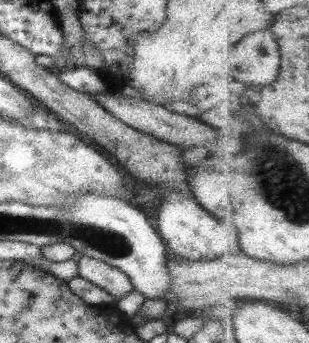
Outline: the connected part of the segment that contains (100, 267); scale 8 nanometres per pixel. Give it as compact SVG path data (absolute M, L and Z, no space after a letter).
M82 256L77 262L78 277L106 290L116 300L132 288L128 276L100 260Z

